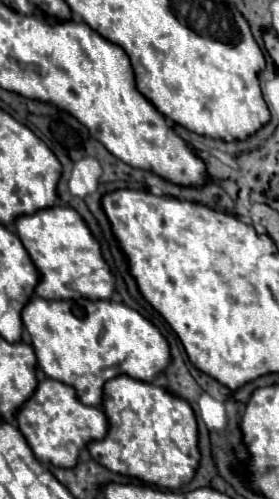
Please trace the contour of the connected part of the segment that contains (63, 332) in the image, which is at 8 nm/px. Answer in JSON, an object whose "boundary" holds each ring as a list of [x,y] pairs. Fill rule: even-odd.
{"boundary":[[[31,296],[21,312],[21,318],[37,354],[37,368],[45,376],[73,386],[77,398],[89,406],[101,404],[103,384],[107,380],[119,374],[127,374],[135,380],[151,382],[169,364],[169,344],[161,336],[161,332],[133,308],[111,300],[45,300],[39,296]]]}

